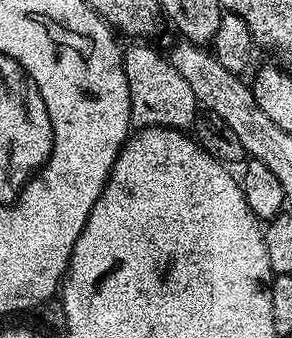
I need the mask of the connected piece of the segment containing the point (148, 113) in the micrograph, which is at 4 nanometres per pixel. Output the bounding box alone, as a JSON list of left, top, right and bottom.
[123,41,199,129]

